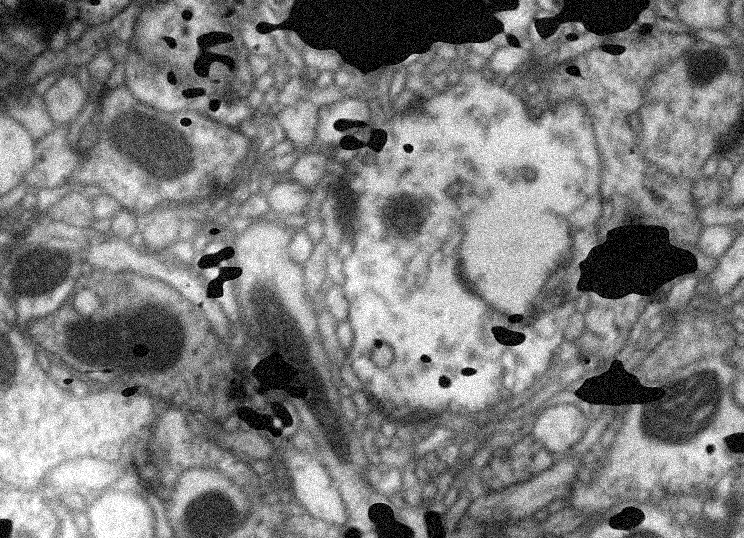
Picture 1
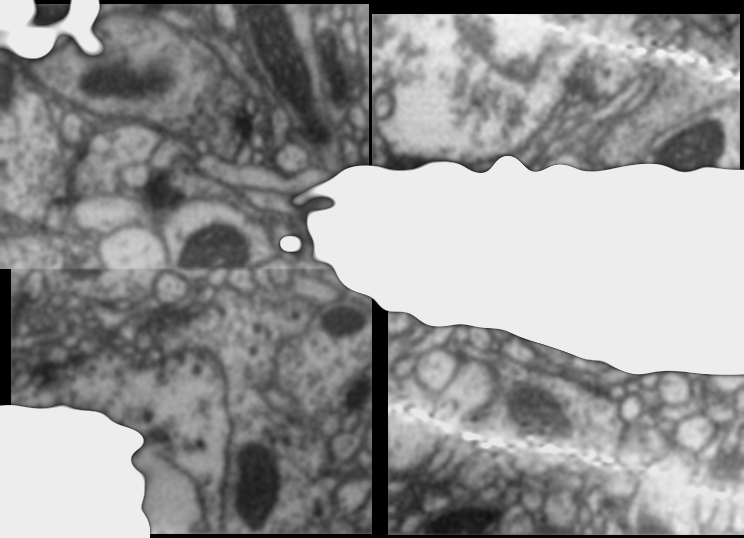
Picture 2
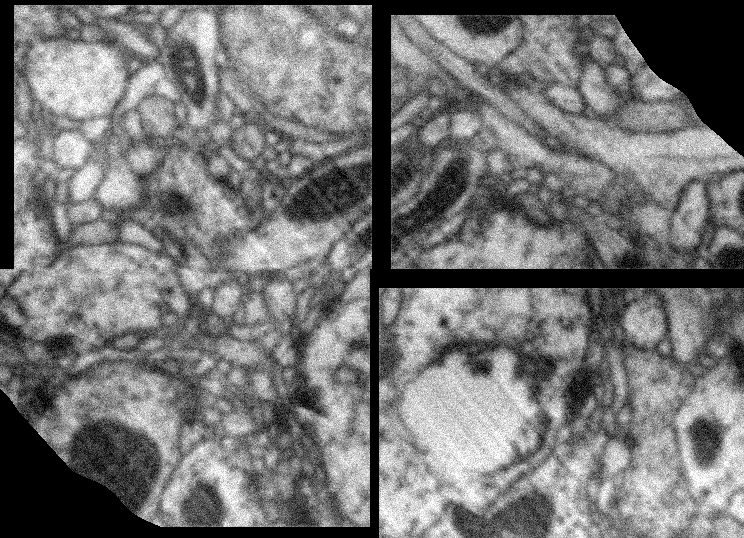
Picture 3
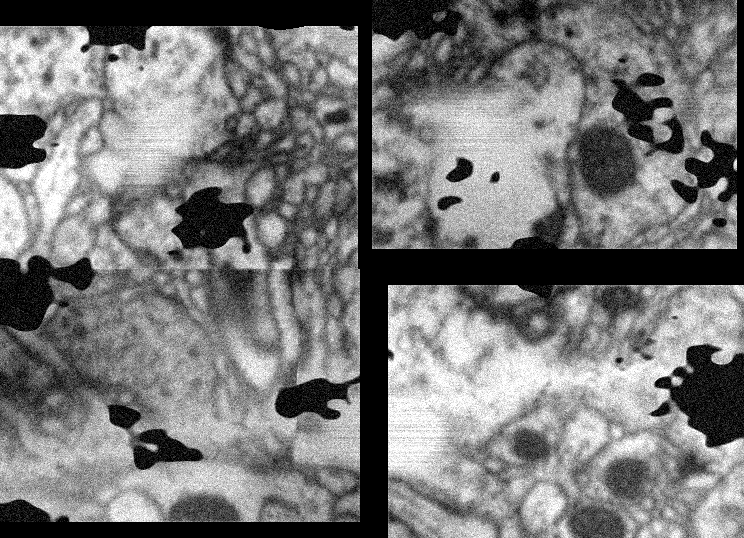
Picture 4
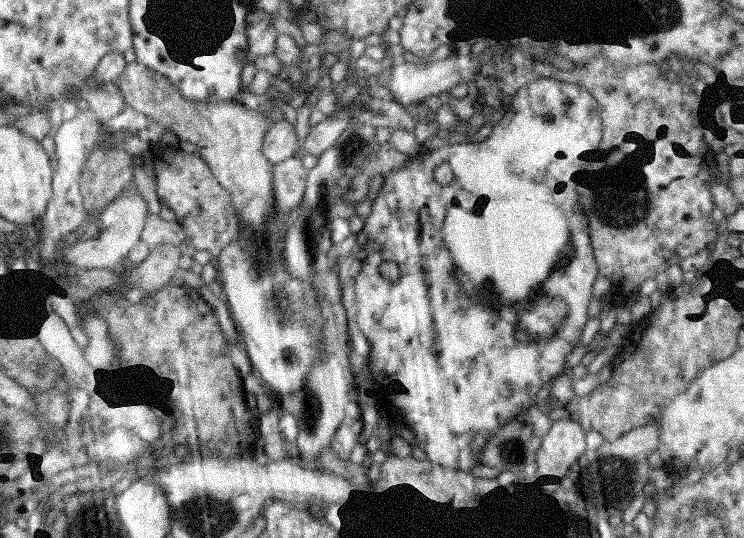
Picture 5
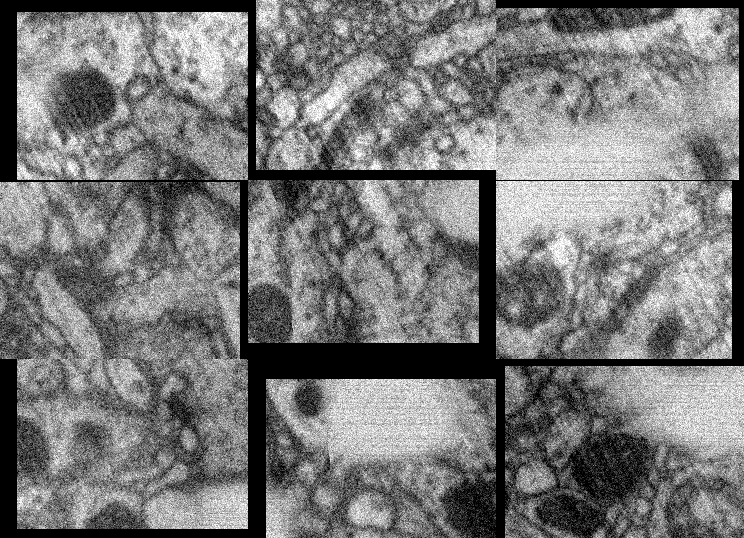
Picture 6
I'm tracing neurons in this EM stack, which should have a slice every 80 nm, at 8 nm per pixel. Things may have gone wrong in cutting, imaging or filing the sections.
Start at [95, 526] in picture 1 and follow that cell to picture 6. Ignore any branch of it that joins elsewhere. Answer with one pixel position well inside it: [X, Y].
[171, 518]

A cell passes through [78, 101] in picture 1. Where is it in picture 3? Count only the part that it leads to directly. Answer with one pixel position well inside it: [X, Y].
[72, 150]

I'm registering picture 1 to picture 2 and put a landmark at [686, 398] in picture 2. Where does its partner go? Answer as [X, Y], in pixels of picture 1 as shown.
[309, 135]

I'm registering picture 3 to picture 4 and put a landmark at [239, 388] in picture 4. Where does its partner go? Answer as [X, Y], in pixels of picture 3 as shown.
[413, 131]

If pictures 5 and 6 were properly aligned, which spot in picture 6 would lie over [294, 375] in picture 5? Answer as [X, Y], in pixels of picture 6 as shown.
[316, 416]

